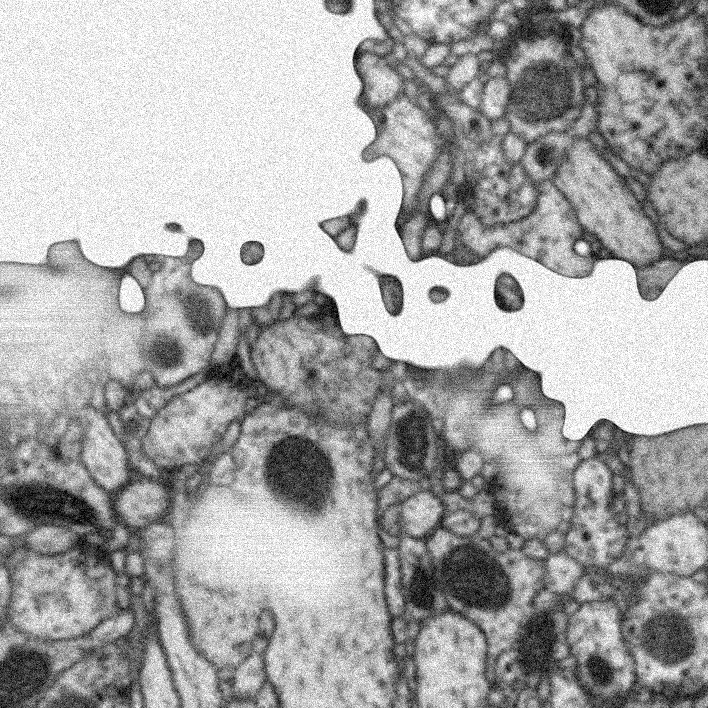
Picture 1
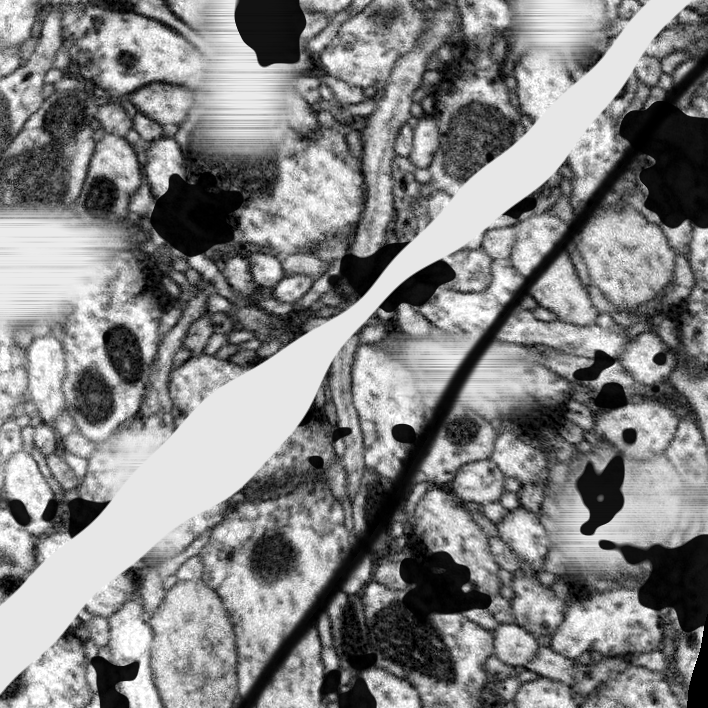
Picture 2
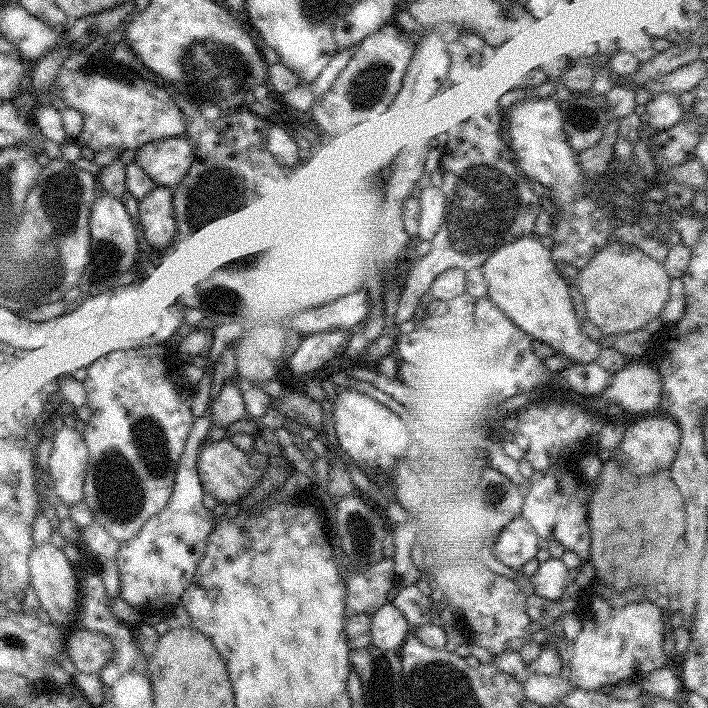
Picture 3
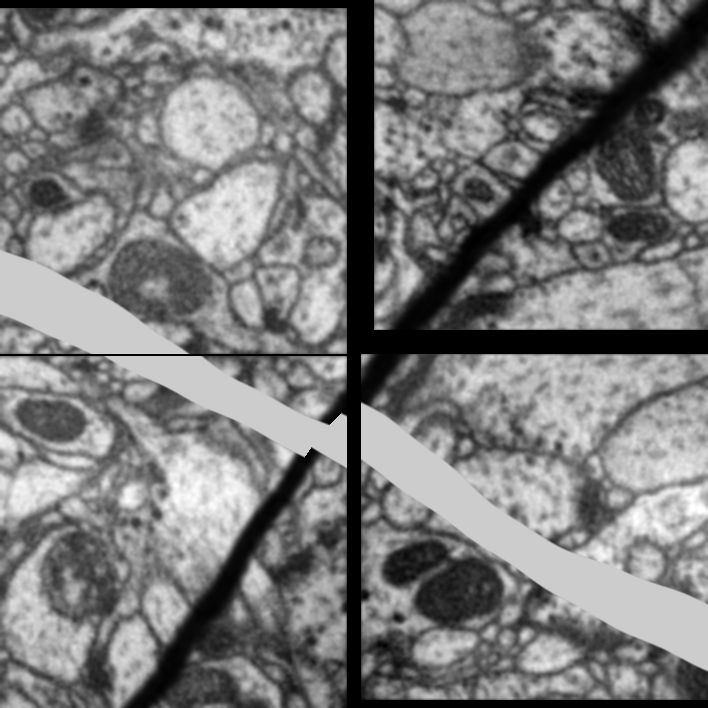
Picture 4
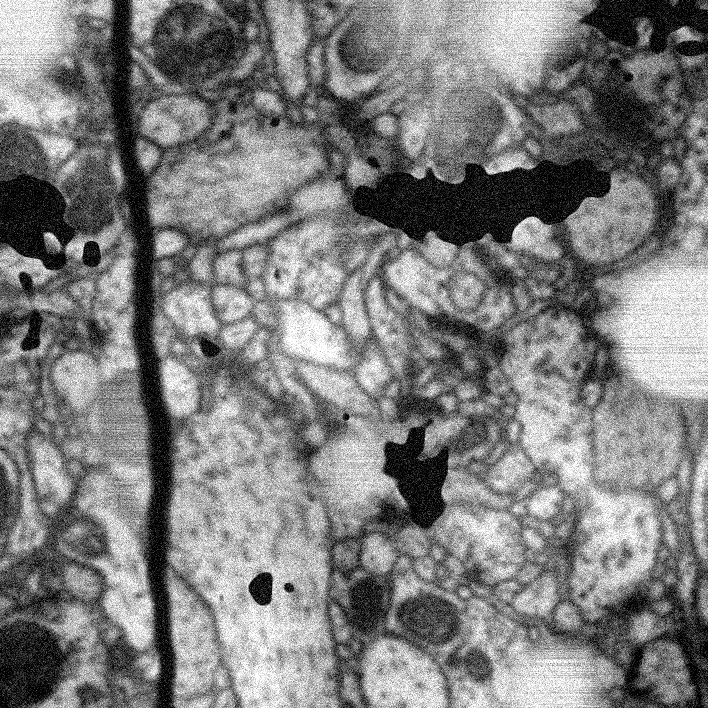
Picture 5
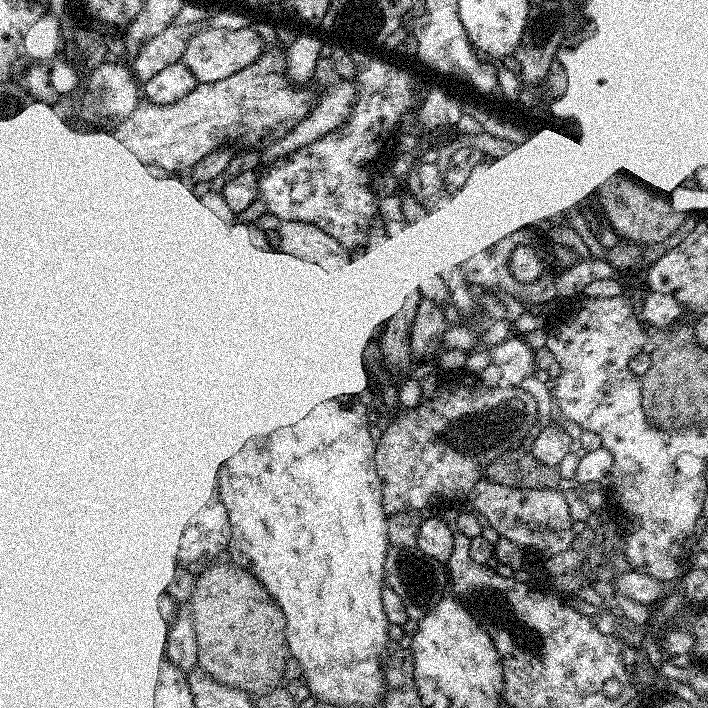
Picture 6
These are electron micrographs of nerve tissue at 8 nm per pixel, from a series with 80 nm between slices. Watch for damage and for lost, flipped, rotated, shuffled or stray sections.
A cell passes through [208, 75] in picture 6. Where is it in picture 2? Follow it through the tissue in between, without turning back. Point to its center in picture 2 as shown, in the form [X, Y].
[166, 105]

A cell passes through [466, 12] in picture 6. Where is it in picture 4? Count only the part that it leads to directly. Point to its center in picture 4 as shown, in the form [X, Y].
[61, 240]

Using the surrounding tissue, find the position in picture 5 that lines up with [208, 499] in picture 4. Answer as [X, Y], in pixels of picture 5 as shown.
[261, 178]

